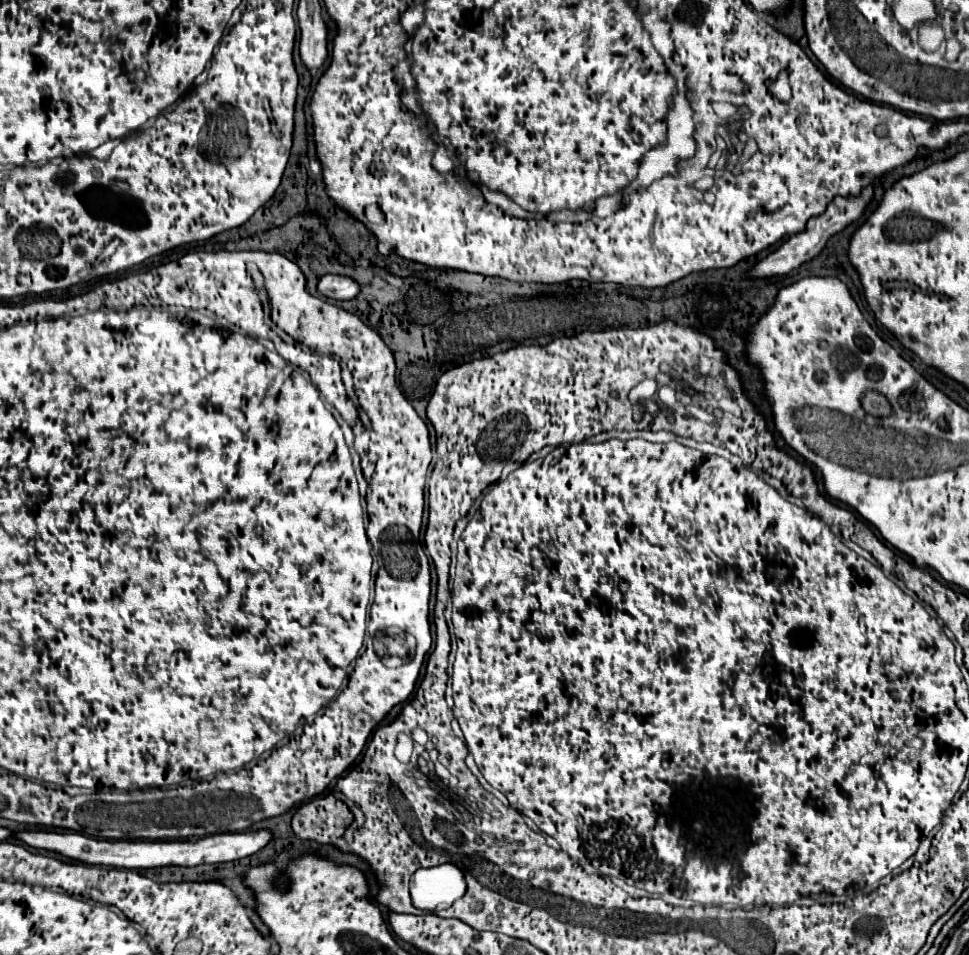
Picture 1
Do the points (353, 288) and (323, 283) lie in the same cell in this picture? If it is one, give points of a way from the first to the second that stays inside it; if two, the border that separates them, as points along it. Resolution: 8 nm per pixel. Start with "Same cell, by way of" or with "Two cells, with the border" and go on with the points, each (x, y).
Same cell, by way of (338, 286)

